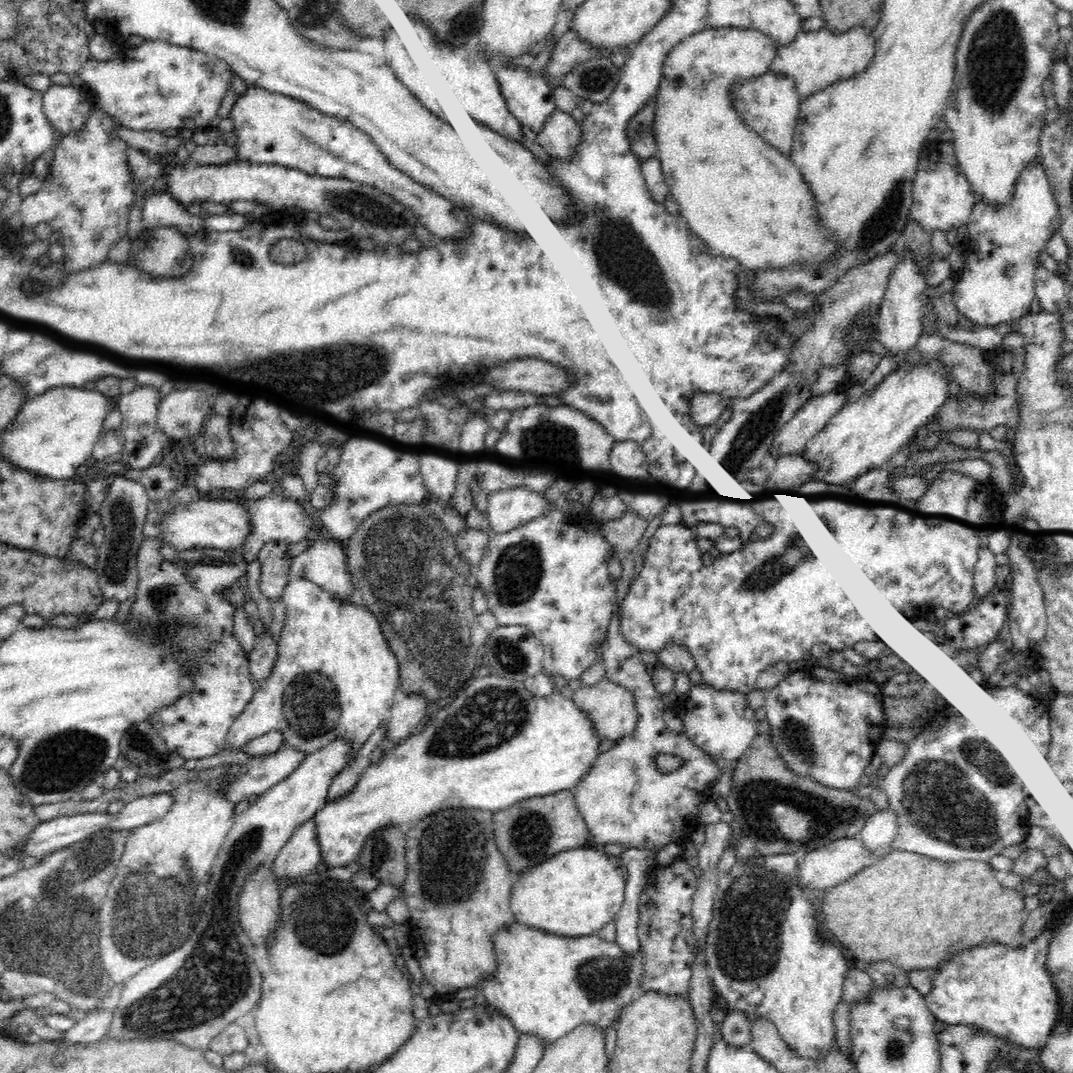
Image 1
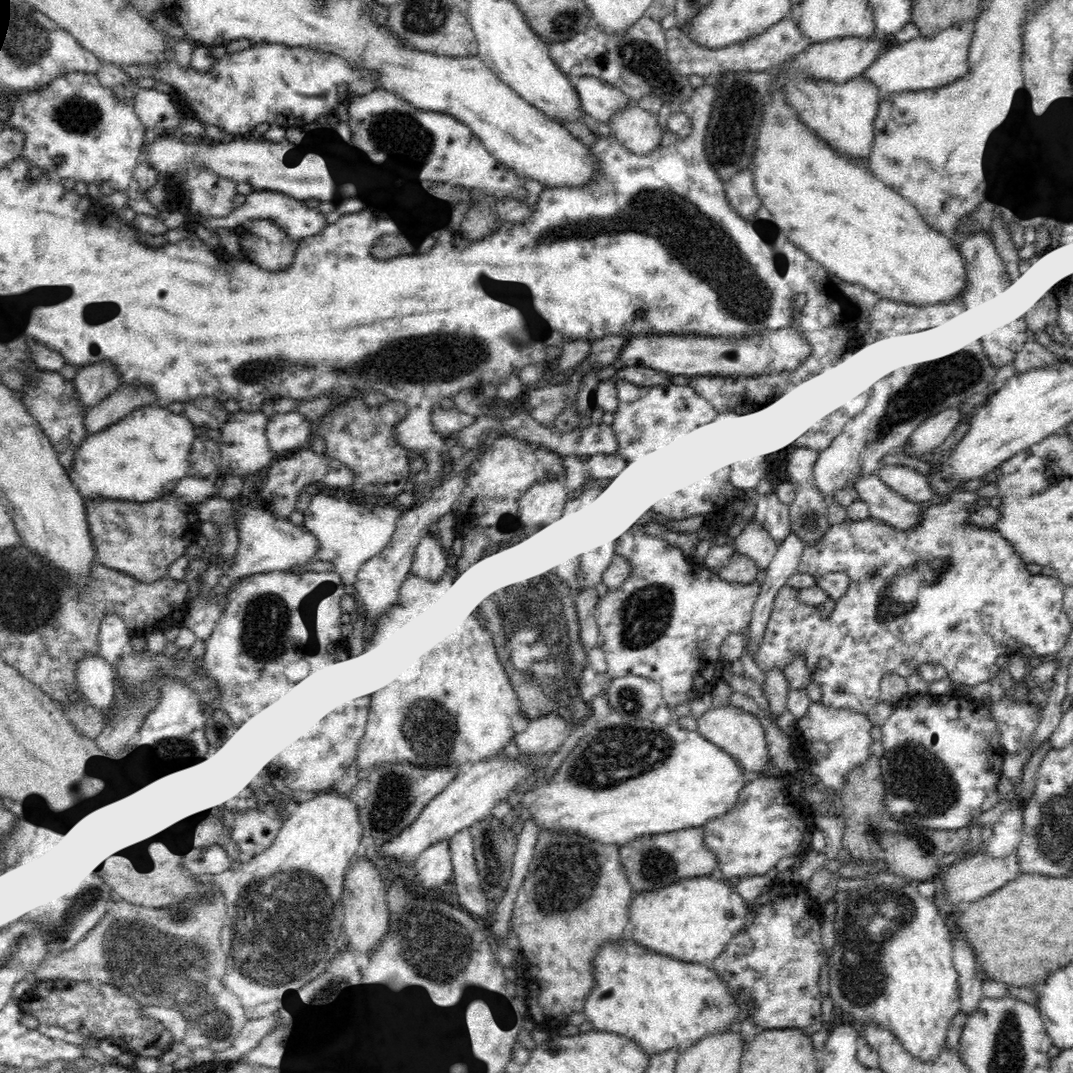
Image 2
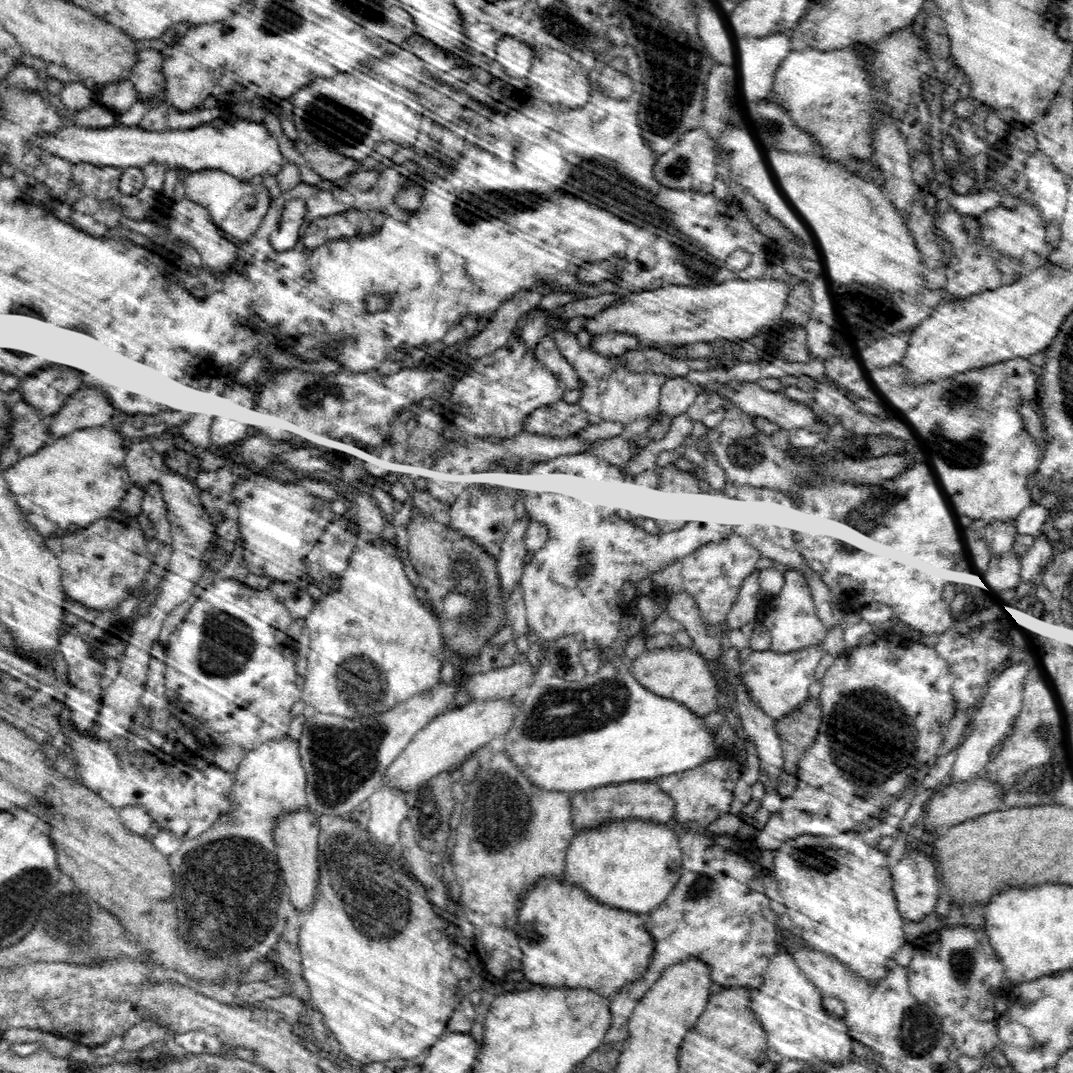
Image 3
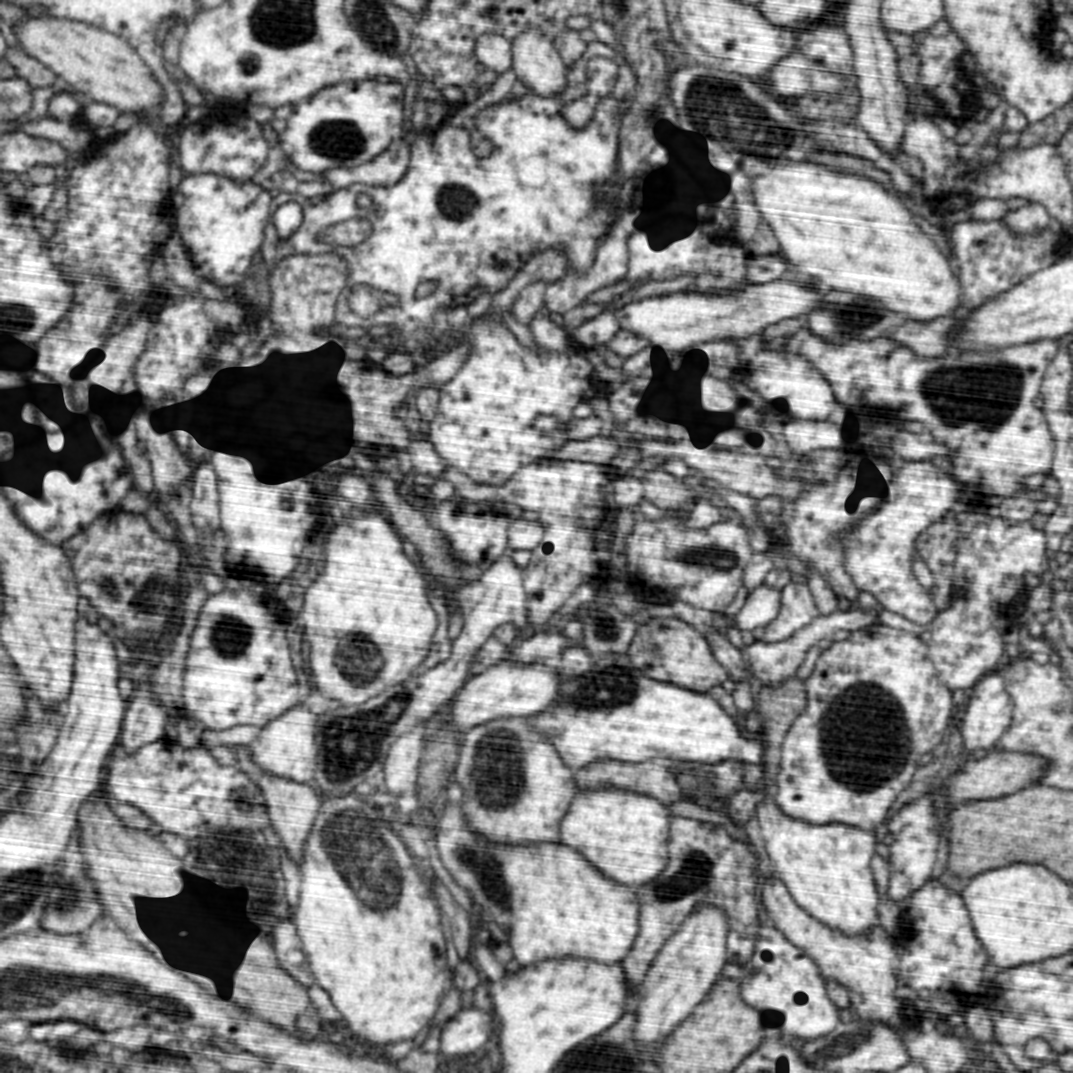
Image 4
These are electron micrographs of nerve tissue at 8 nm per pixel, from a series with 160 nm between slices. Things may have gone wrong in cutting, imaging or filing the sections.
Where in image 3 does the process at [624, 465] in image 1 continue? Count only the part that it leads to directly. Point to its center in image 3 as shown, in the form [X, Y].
[678, 394]

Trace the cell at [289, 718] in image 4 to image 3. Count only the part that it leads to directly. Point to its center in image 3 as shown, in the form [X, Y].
[231, 901]

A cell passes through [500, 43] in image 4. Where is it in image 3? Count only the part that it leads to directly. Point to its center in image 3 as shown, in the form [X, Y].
[517, 58]

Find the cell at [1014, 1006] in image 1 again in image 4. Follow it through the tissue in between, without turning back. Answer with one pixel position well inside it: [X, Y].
[1021, 914]

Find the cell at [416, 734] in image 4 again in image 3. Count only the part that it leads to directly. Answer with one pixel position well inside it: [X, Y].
[388, 808]

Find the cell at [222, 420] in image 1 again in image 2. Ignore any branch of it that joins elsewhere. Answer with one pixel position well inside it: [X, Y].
[286, 478]

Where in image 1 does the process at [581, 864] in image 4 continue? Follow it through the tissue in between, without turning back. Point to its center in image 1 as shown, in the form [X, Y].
[547, 986]

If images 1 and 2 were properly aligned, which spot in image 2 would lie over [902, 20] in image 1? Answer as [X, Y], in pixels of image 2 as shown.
[984, 38]

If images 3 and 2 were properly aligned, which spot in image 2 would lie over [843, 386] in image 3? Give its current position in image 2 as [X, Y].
[903, 452]

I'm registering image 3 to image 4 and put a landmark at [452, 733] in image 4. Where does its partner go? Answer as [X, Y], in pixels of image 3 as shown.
[451, 745]

